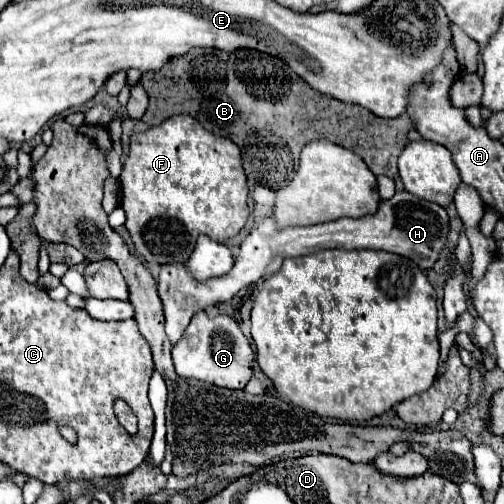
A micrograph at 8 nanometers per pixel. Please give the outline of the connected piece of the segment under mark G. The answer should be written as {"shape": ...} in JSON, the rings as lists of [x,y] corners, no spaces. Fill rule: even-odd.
{"shape":[[[204,311],[190,321],[186,335],[172,349],[172,359],[180,377],[200,379],[226,389],[244,389],[254,371],[254,351],[238,323],[228,315],[210,317]]]}

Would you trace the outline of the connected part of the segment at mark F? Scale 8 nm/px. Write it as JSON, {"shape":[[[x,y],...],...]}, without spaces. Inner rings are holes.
{"shape":[[[174,115],[170,119],[166,119],[164,123],[150,127],[144,133],[134,133],[130,137],[130,153],[126,163],[122,165],[122,175],[120,175],[120,189],[122,189],[122,209],[126,211],[126,229],[130,231],[130,237],[134,241],[134,247],[138,251],[140,257],[146,259],[148,265],[160,265],[160,263],[186,263],[194,245],[196,245],[196,237],[200,233],[208,235],[214,241],[226,241],[234,235],[240,233],[240,229],[244,227],[246,219],[248,219],[248,185],[246,185],[246,175],[242,169],[242,157],[240,157],[240,147],[234,145],[230,139],[226,137],[216,137],[214,133],[206,131],[198,121],[194,121],[190,115]]]}

